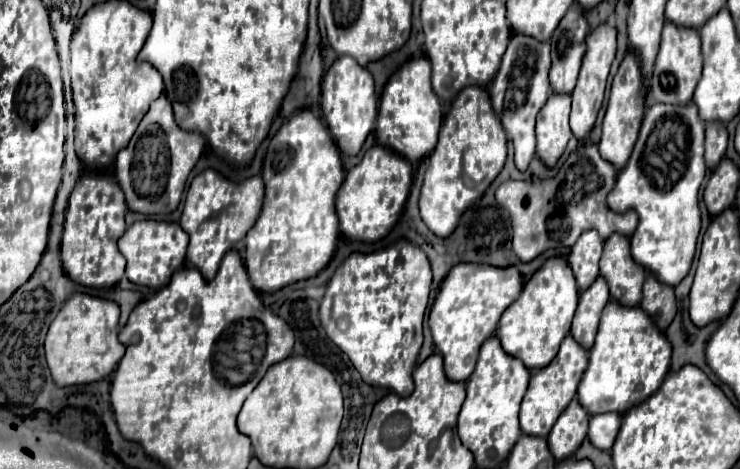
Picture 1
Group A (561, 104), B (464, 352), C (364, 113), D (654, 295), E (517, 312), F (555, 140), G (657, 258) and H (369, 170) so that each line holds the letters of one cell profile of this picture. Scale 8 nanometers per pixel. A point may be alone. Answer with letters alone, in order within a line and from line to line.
A F
B
C
D
E
G
H

